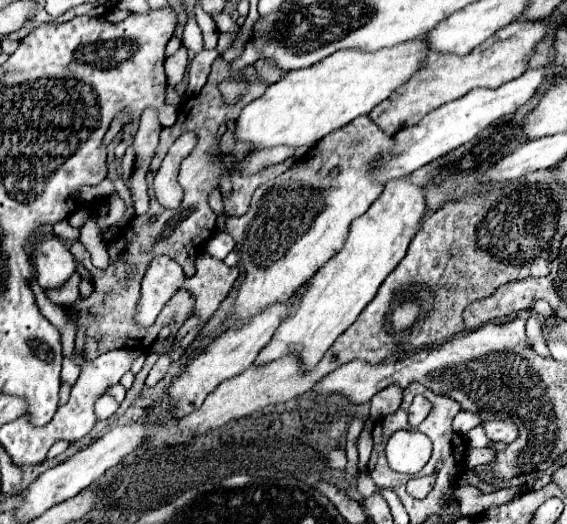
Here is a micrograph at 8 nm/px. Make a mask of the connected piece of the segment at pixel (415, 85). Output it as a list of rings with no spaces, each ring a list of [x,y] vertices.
[[[516,20],[506,28],[502,28],[500,32],[492,34],[488,40],[484,40],[484,44],[480,44],[480,48],[474,48],[468,56],[444,56],[438,52],[430,52],[420,72],[416,72],[408,82],[398,86],[390,94],[390,98],[378,104],[368,116],[386,136],[394,136],[406,124],[414,126],[428,112],[440,108],[442,104],[462,98],[474,88],[498,88],[504,82],[510,82],[526,72],[530,52],[534,52],[536,44],[546,36],[546,28],[548,28],[546,20],[542,22]]]

